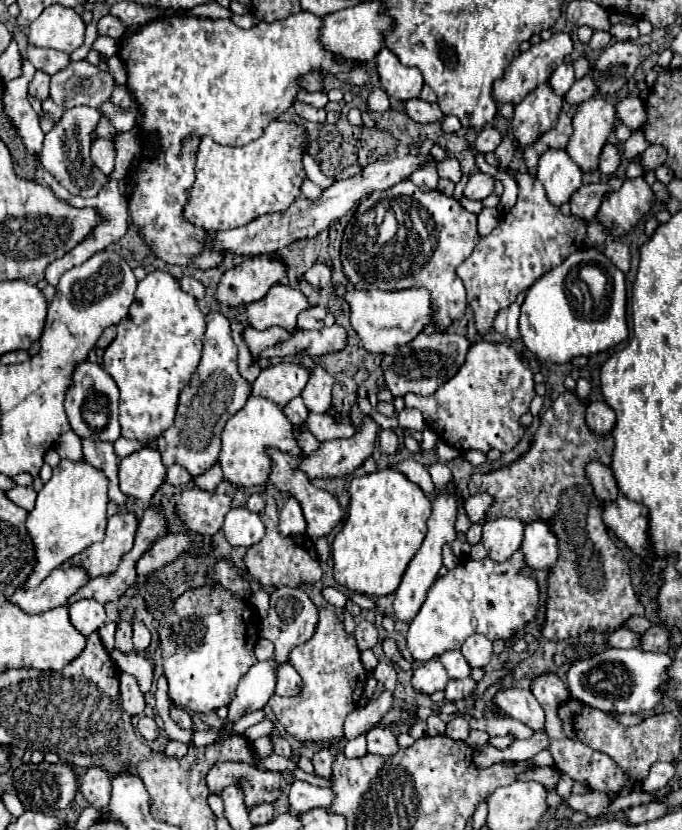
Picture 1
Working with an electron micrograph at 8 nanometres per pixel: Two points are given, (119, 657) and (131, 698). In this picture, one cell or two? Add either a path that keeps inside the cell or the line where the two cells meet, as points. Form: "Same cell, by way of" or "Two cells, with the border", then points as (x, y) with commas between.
Two cells, with the border (120, 674), (133, 675), (139, 682), (139, 687), (144, 694)

